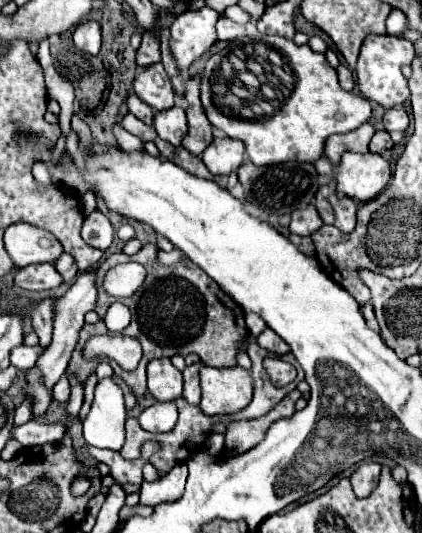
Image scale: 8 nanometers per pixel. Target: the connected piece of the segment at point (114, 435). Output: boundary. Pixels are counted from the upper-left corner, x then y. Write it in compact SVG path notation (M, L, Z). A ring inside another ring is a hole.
M100 380L84 424L84 440L96 448L120 450L124 444L126 408L122 390L110 380Z

